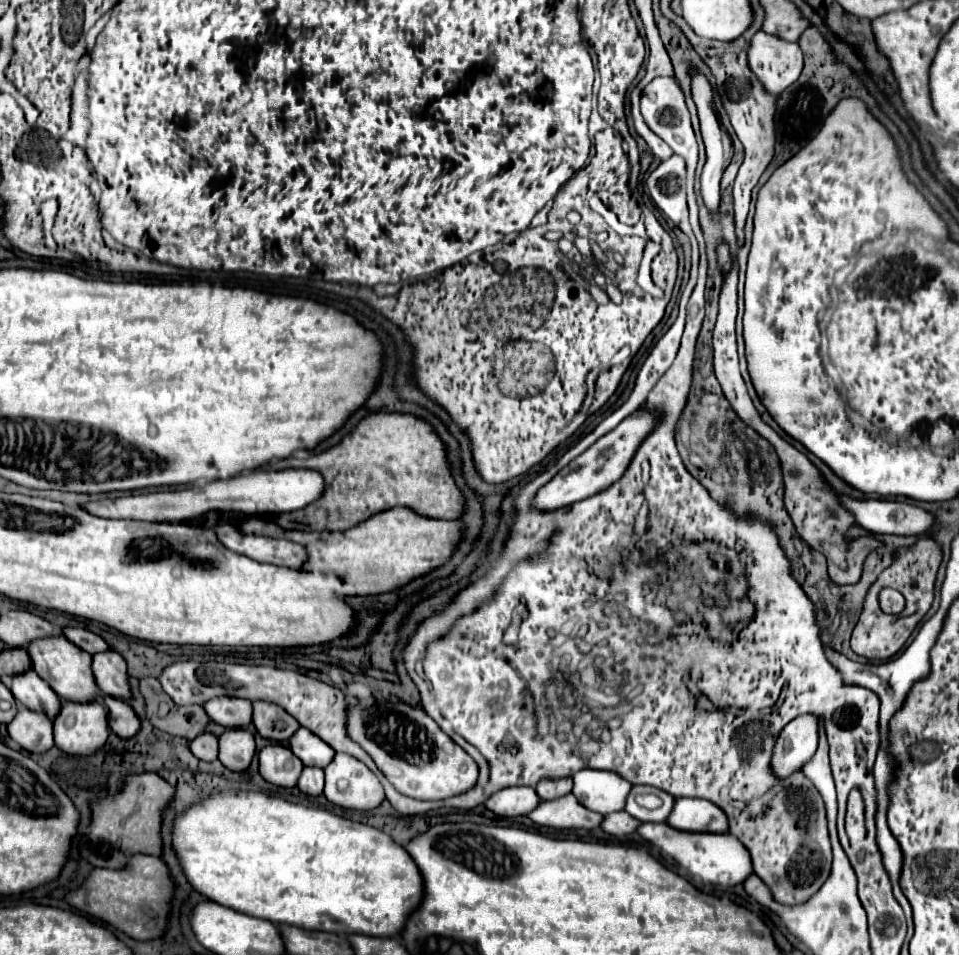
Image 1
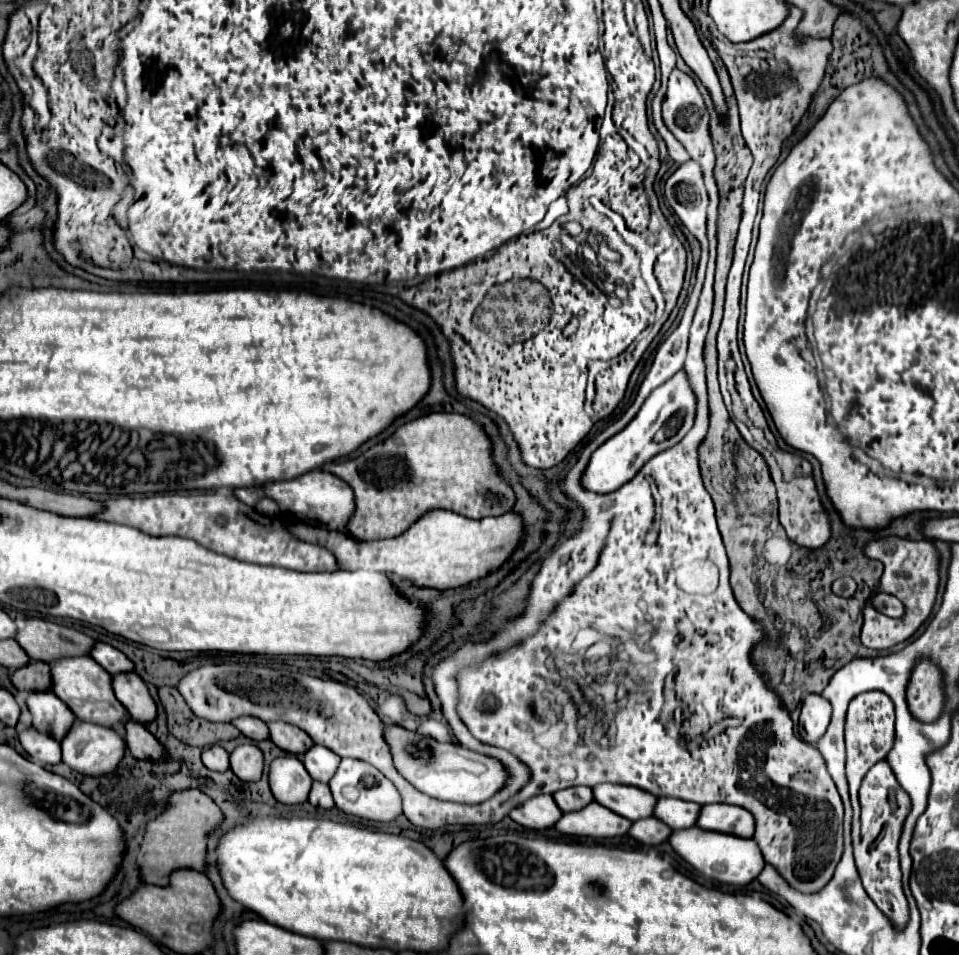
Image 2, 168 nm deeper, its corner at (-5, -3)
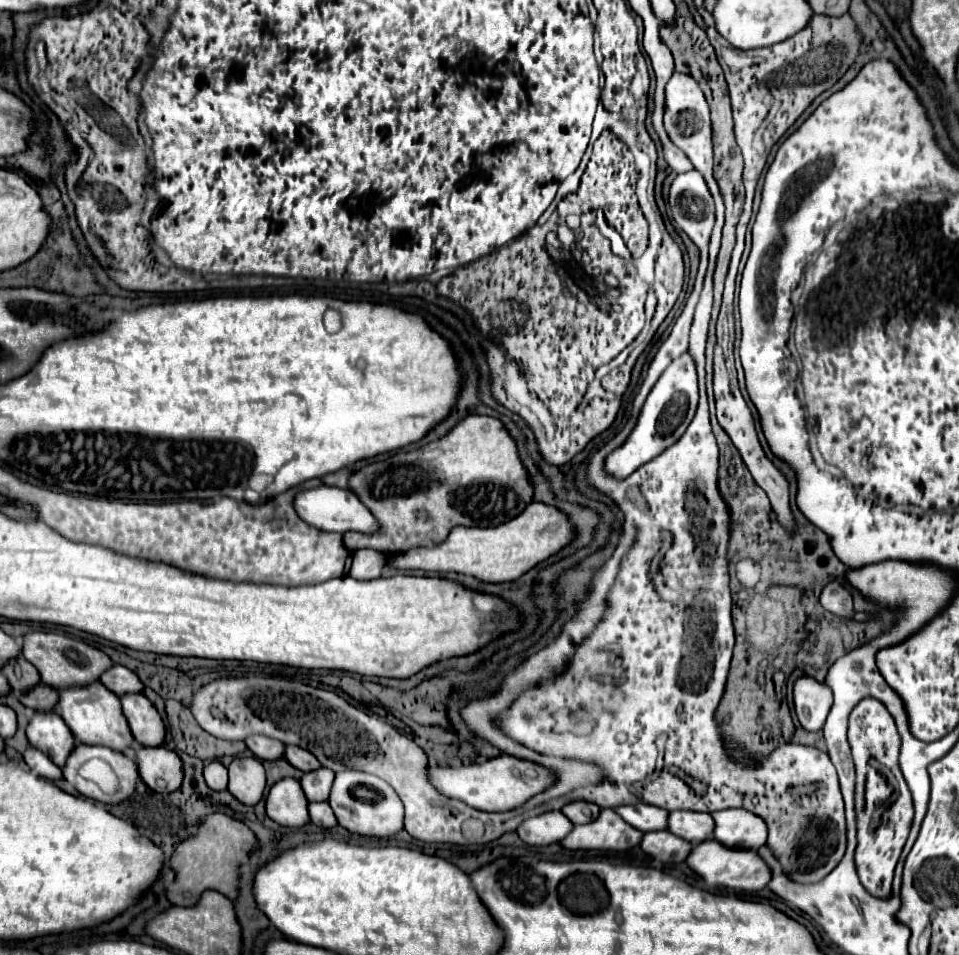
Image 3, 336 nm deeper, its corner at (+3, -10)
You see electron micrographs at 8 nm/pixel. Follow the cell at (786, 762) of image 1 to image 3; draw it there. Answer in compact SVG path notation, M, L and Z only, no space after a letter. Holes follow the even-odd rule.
M798 677L794 683L794 707L804 729L822 729L832 707L832 691L826 683L816 683L812 677Z

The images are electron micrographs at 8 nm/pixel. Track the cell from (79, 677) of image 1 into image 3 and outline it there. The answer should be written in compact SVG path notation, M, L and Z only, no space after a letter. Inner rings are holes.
M102 683L60 691L60 703L56 707L56 713L66 721L66 725L78 737L80 743L104 745L104 747L112 747L114 751L126 751L134 743L132 731L120 707L120 697L108 691Z

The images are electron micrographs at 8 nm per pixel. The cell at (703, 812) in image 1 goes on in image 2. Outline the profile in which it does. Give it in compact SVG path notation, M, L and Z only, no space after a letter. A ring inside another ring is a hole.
M730 804L702 806L696 826L702 830L734 834L740 838L752 838L752 834L754 834L752 814L740 806L730 806Z

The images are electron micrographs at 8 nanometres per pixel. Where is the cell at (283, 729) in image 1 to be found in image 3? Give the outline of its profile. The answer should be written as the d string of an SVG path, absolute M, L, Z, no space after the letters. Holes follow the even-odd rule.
M292 745L286 747L286 761L290 765L294 765L296 769L304 771L304 773L320 769L320 761L312 753L308 753L308 751L300 749L300 747L292 747Z

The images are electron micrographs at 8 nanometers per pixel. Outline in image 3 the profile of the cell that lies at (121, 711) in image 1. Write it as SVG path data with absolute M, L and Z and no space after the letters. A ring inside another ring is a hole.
M142 747L136 751L142 781L156 793L172 793L180 789L184 767L178 753L166 747Z

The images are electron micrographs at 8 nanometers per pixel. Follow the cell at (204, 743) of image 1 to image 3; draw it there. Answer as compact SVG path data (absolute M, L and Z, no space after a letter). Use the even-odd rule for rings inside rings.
M212 761L204 767L204 779L210 789L224 791L228 787L228 769L220 761Z

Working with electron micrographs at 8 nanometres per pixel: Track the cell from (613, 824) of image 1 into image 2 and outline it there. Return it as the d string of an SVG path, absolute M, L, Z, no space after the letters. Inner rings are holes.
M658 818L636 820L636 822L632 824L632 828L628 830L628 834L630 834L634 840L642 842L642 844L660 844L660 842L664 842L664 840L668 838L670 832L672 832L672 830L670 830L666 824L662 824Z

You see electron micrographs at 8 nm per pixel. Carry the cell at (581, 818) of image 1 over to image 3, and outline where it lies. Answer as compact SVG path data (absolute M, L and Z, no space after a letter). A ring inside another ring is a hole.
M602 809L600 817L588 825L576 825L562 841L570 851L628 851L640 845L644 833L630 827L616 811Z

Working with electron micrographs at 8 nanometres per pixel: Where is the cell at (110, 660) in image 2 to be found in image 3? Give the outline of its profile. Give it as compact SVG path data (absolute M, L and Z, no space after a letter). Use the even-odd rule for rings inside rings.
M114 665L110 671L106 671L102 675L100 681L116 695L128 695L128 693L142 693L144 691L144 685L136 677L136 673L132 673L130 669L126 669L122 665Z

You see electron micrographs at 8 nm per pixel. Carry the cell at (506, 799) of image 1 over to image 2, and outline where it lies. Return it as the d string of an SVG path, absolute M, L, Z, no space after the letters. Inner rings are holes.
M540 794L540 796L532 796L524 804L516 806L508 816L524 828L540 830L540 828L554 826L554 822L562 816L562 812L550 794Z

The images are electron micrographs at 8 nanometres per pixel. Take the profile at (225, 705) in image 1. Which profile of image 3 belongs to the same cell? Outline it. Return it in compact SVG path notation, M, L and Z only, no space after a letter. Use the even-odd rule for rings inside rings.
M254 735L254 737L248 737L244 741L248 745L248 749L258 757L258 759L268 759L268 761L276 761L276 759L282 759L284 757L284 743L276 741L276 739L270 739L270 737L264 737L264 735Z

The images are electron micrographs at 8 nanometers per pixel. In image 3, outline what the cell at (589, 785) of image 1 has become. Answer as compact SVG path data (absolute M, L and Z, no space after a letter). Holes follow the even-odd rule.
M638 803L638 805L616 807L616 811L618 811L618 815L622 815L622 819L628 819L628 823L632 827L640 829L642 833L668 829L668 811L664 811L660 807Z

